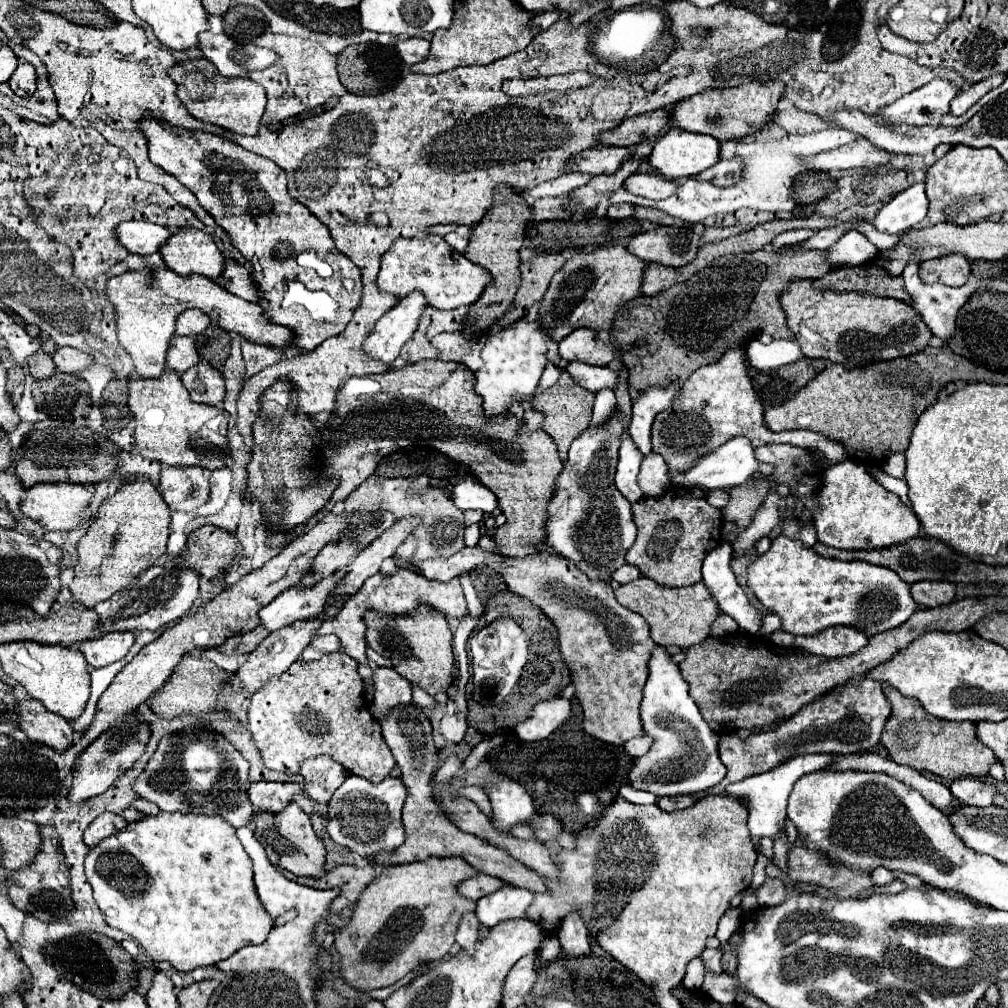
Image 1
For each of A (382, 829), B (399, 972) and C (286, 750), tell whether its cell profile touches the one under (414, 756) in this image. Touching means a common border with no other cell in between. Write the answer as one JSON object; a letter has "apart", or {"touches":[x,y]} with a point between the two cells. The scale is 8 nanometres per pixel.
{"A":{"touches":[401,813]},"B":{"touches":[438,857]},"C":{"touches":[387,745]}}

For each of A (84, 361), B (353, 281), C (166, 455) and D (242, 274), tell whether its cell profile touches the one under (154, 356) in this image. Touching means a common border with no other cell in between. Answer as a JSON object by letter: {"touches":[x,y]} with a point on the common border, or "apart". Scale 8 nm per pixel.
{"A":"apart","B":{"touches":[278,323]},"C":{"touches":[151,379]},"D":{"touches":[238,295]}}

